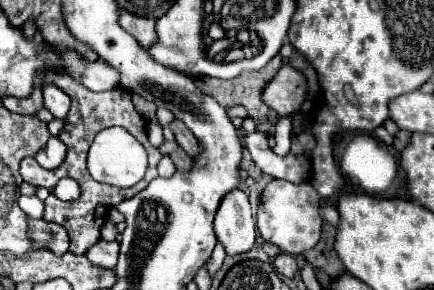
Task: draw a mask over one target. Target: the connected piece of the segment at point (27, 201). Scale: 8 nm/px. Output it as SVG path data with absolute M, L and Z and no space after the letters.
M19 196L19 206L31 218L43 218L45 214L45 204L37 196Z

